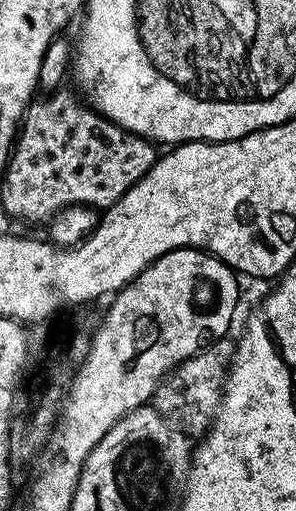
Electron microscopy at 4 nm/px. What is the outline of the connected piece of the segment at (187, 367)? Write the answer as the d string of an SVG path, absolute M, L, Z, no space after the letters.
M230 336L213 341L180 365L175 365L159 380L150 404L174 429L188 435L199 435L208 428L213 414L219 408L223 384L227 381L227 370L235 360L235 346L236 342Z

